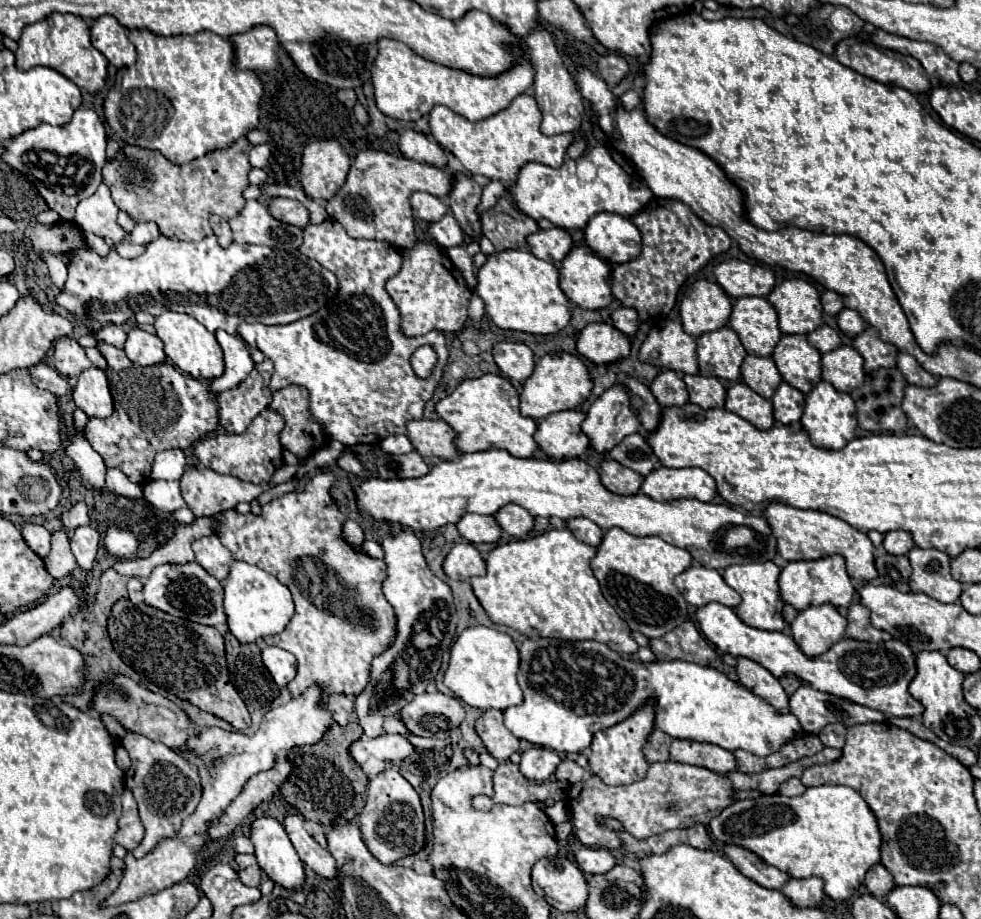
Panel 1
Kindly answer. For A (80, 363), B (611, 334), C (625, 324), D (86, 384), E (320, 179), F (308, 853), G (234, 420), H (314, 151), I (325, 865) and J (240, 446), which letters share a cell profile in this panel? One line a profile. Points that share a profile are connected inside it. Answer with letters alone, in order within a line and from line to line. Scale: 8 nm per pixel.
A
B
C
D
E H
F I
G
J

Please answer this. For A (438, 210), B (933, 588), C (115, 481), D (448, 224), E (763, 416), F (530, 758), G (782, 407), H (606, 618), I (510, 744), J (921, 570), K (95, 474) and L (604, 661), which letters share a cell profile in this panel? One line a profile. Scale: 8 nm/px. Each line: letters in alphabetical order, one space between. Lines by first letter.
A
B J
C
D
E
F
G
H
I
K
L

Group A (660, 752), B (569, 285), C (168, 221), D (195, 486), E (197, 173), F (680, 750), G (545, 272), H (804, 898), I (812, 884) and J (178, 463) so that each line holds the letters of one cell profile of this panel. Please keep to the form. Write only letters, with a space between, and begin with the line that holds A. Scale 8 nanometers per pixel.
A
B
C E
D
F
G
H I
J

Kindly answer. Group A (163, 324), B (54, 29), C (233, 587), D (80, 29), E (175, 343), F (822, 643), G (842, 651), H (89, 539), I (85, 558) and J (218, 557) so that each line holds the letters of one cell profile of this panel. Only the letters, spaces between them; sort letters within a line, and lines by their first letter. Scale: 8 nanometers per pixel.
A E
B D
C
F
G
H I
J

